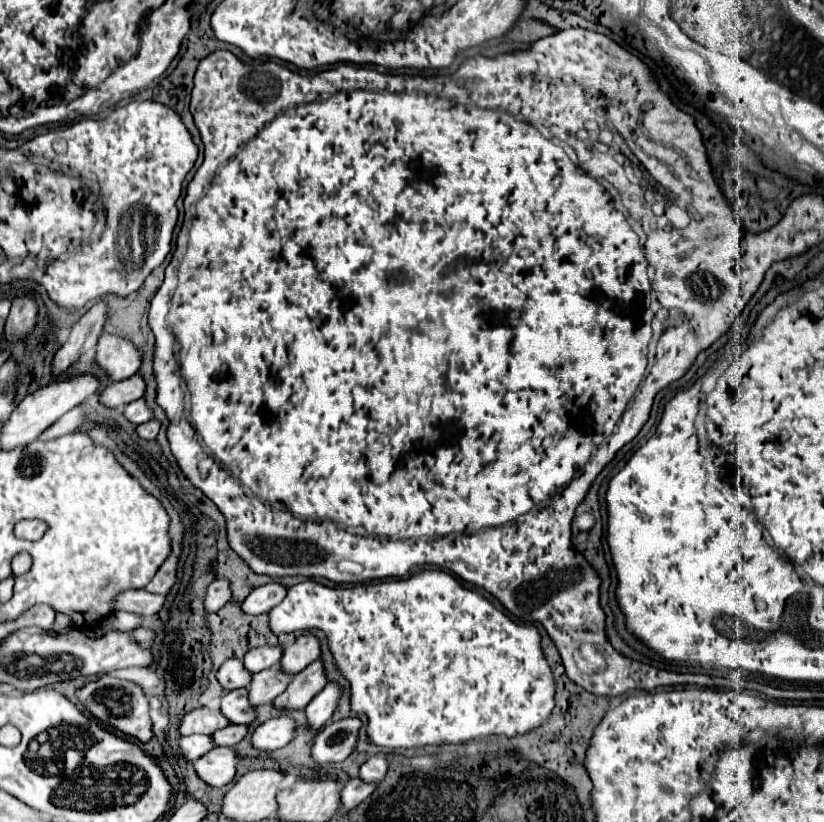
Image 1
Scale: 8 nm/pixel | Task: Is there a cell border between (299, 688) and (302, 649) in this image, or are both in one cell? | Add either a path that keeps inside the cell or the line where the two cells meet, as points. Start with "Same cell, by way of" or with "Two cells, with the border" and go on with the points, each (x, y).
Two cells, with the border (293, 676), (300, 673), (300, 671), (306, 669), (308, 665), (311, 665), (312, 663), (314, 663), (314, 661), (317, 661), (320, 658)

